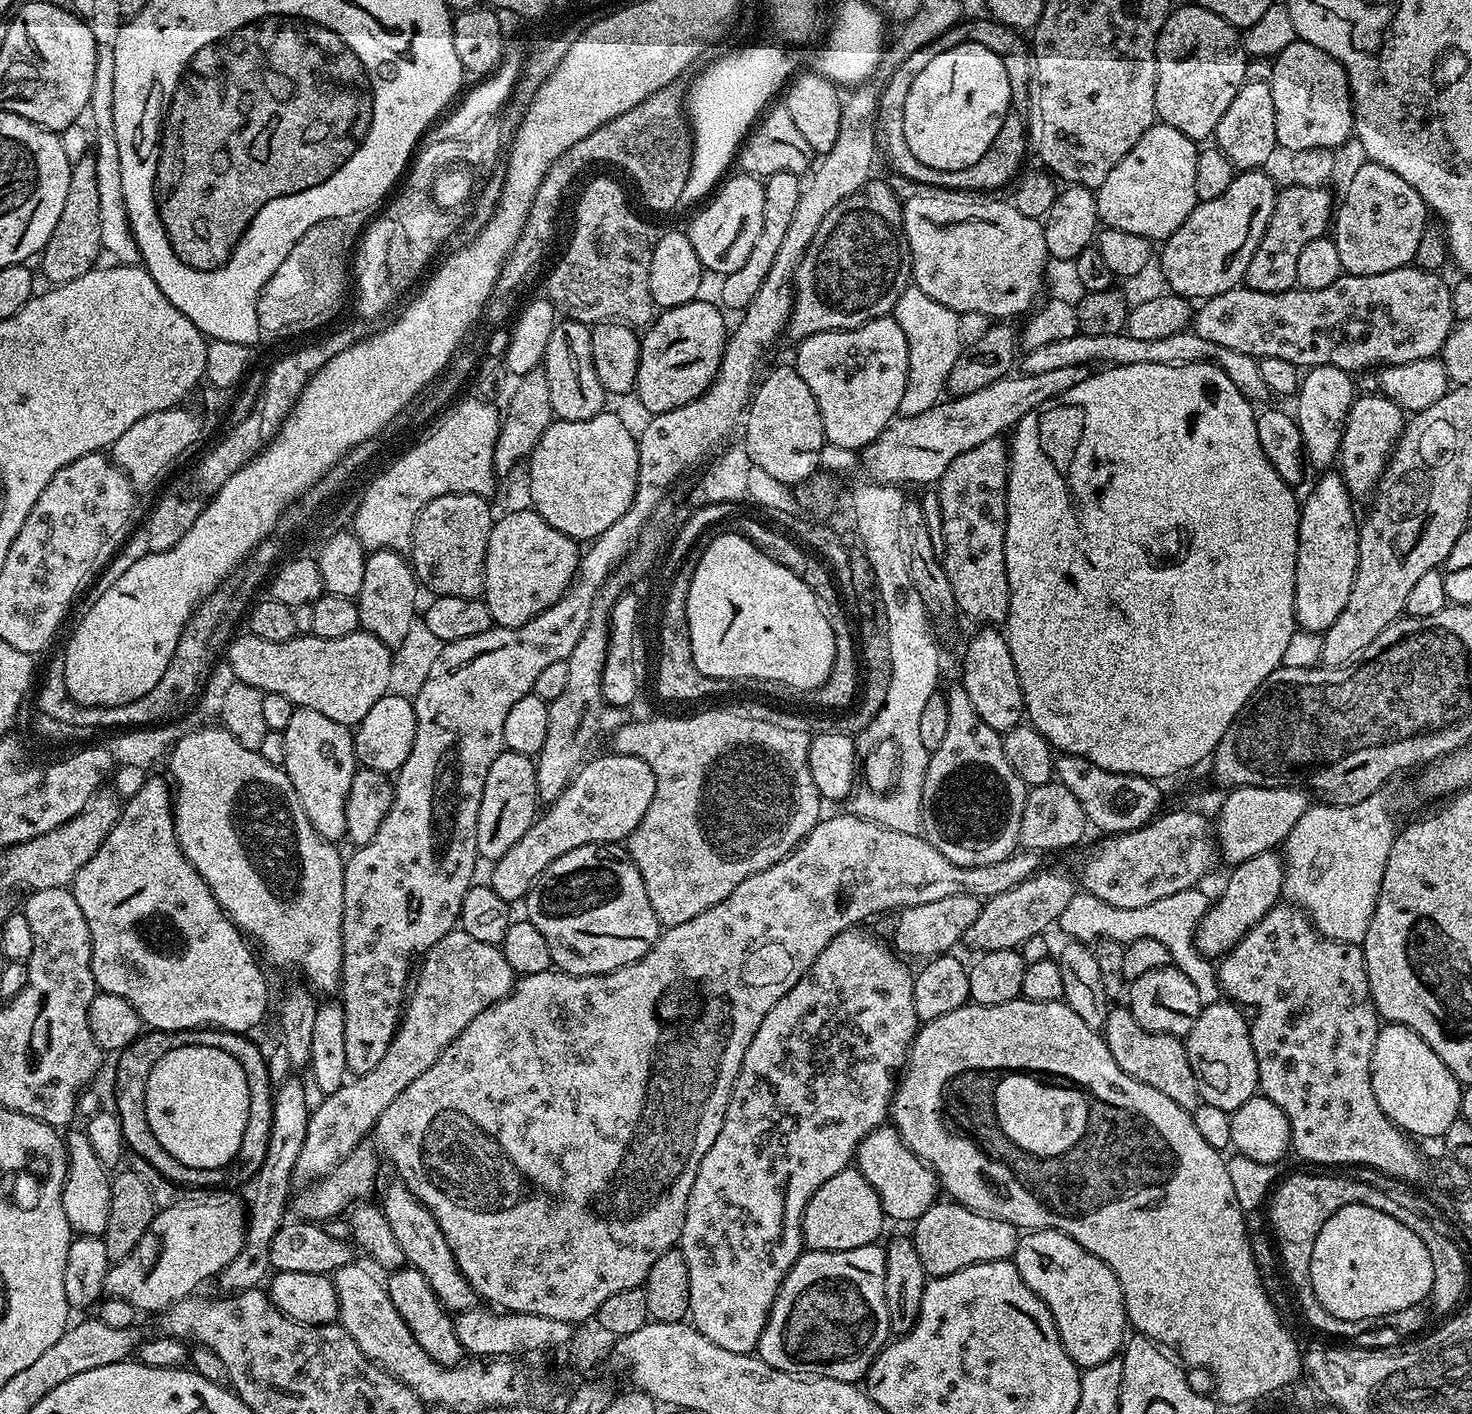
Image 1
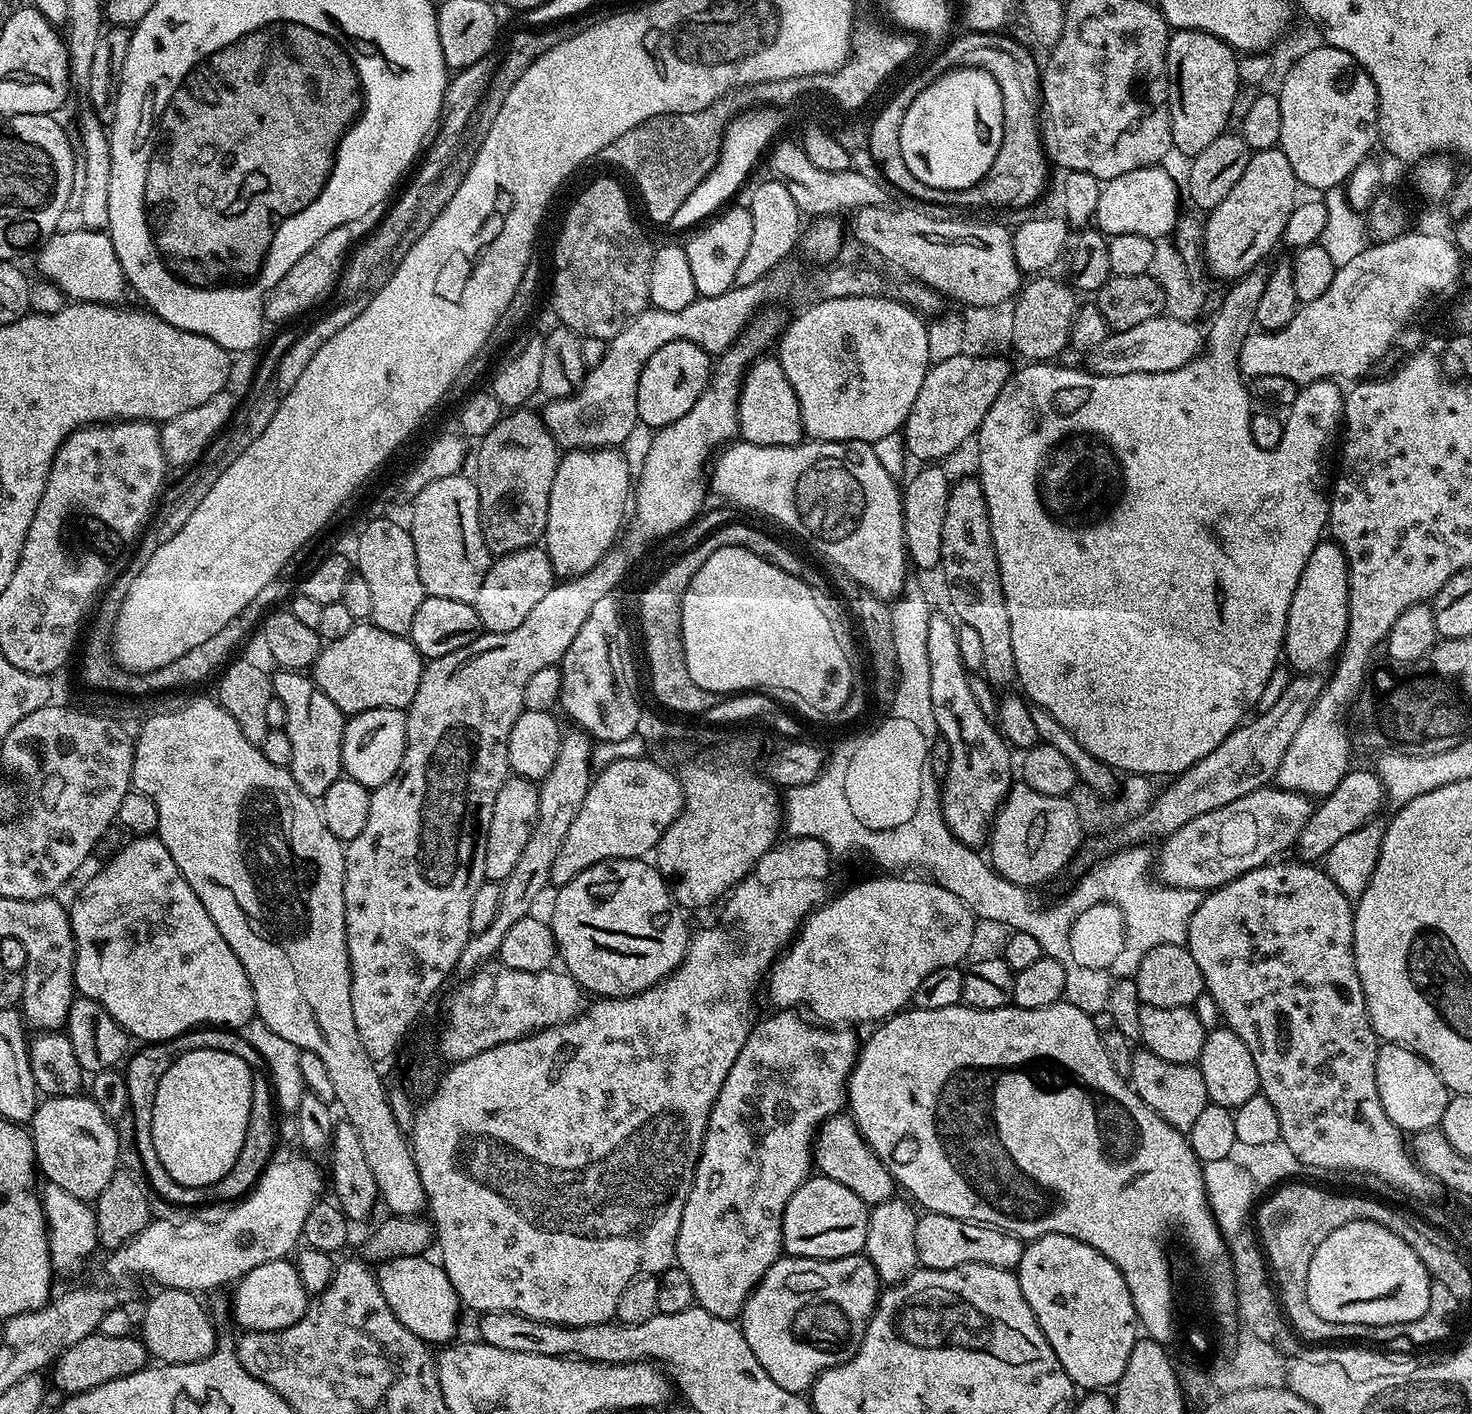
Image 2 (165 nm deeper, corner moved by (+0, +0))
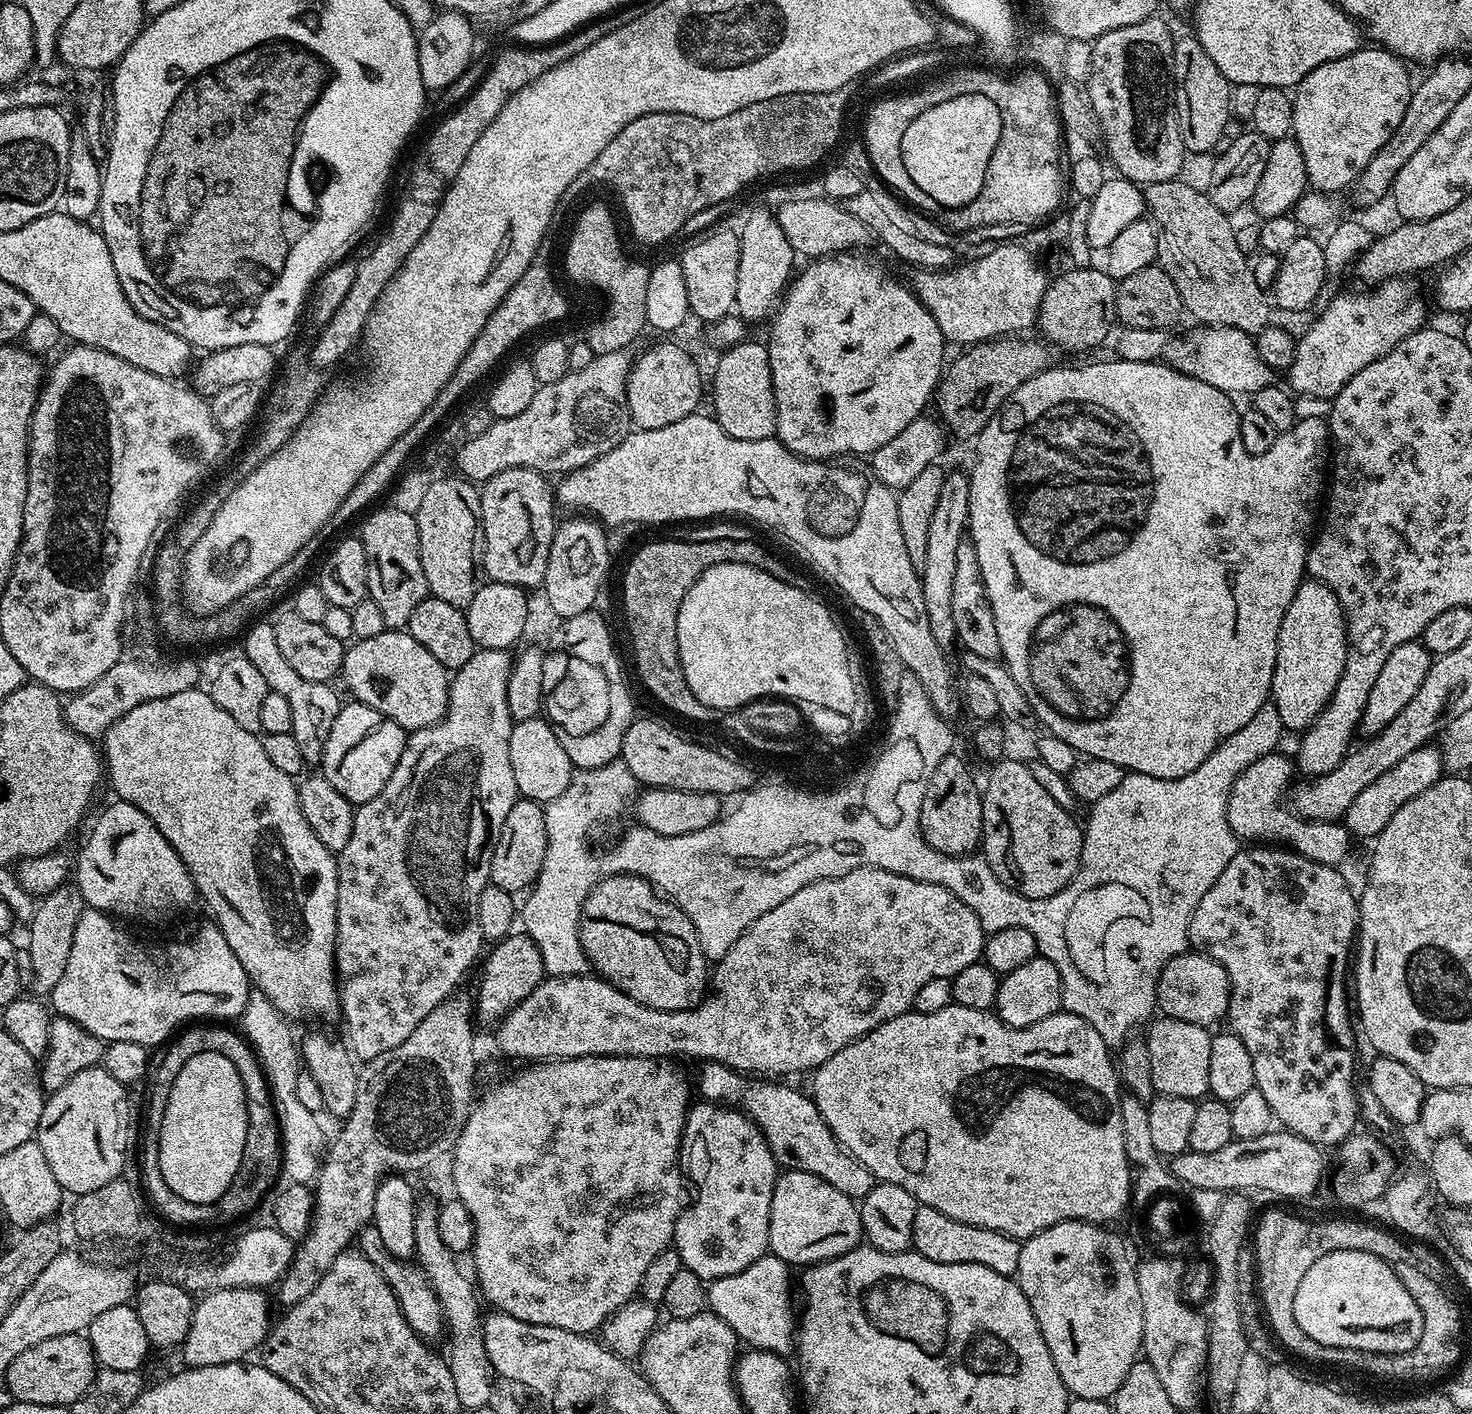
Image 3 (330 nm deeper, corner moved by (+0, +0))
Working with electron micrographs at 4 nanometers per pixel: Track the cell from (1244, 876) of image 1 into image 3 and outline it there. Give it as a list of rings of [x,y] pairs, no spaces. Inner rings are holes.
[[[1425,746],[1414,750],[1414,754],[1406,754],[1406,758],[1398,762],[1398,766],[1390,766],[1386,774],[1379,776],[1375,782],[1370,782],[1370,786],[1366,786],[1366,790],[1362,790],[1362,794],[1358,794],[1354,802],[1350,802],[1342,818],[1343,823],[1353,837],[1374,838],[1383,830],[1386,822],[1390,822],[1390,818],[1394,818],[1394,814],[1398,814],[1398,810],[1406,806],[1406,802],[1410,802],[1410,798],[1418,798],[1422,790],[1430,790],[1430,786],[1439,782],[1445,772],[1444,759],[1440,757],[1439,747]]]

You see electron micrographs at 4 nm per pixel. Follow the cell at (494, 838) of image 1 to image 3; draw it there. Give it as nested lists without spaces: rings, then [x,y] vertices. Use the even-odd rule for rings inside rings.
[[[517,799],[516,804],[510,806],[510,814],[506,814],[506,822],[502,822],[502,834],[490,858],[488,879],[502,890],[513,894],[523,893],[536,883],[545,858],[546,818],[543,807],[535,800]]]

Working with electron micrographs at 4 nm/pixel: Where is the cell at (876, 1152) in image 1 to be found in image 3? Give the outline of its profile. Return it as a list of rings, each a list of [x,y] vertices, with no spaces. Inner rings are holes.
[[[704,1062],[699,1067],[700,1092],[704,1095],[701,1097],[724,1106],[739,1105],[748,1119],[759,1126],[760,1133],[766,1138],[772,1156],[781,1169],[814,1174],[830,1182],[834,1190],[842,1190],[842,1194],[857,1202],[870,1194],[872,1187],[878,1183],[862,1161],[854,1159],[845,1148],[840,1147],[838,1138],[820,1117],[818,1106],[807,1091],[799,1092],[784,1084],[788,1082],[777,1082],[772,1078],[748,1078],[743,1084],[740,1081],[743,1080],[741,1073],[719,1062]]]

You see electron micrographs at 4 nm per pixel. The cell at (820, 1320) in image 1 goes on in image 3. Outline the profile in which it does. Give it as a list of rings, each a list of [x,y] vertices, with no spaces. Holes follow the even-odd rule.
[[[765,1254],[762,1258],[758,1258],[758,1262],[746,1266],[746,1270],[711,1281],[707,1285],[708,1308],[715,1316],[722,1318],[722,1322],[726,1322],[730,1330],[734,1330],[737,1341],[744,1343],[745,1340],[749,1349],[781,1354],[791,1353],[794,1348],[794,1333],[798,1328],[798,1320],[794,1315],[794,1308],[792,1312],[794,1284],[793,1281],[792,1284],[788,1281],[788,1272],[790,1272],[789,1265],[783,1260],[778,1259],[777,1256]]]

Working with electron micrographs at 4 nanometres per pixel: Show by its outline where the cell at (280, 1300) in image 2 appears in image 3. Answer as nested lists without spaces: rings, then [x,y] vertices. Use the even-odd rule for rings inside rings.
[[[227,1288],[201,1295],[195,1301],[190,1330],[182,1345],[184,1364],[189,1368],[222,1366],[243,1361],[263,1345],[270,1331],[267,1291],[259,1288]]]

